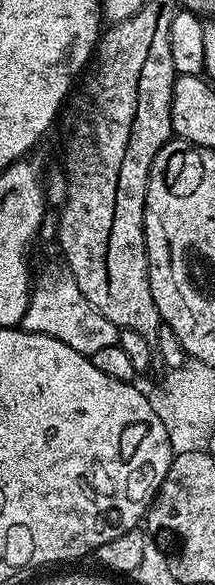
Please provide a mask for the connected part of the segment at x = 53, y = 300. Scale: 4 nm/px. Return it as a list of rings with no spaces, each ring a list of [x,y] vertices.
[[[65,268],[49,270],[36,277],[31,300],[19,326],[20,329],[34,334],[53,336],[87,357],[99,349],[118,345],[120,331],[120,327],[105,319],[105,316],[97,312],[93,304],[81,294],[77,282]]]

